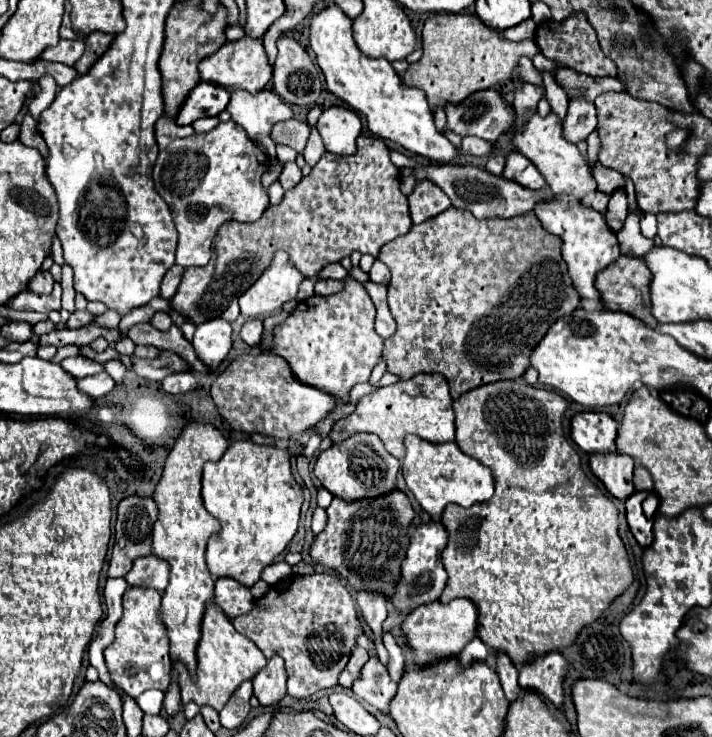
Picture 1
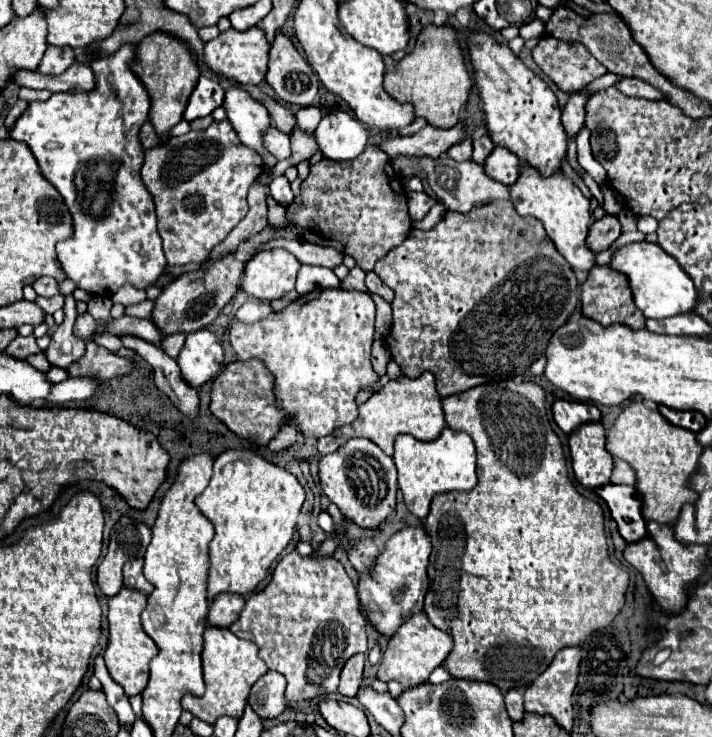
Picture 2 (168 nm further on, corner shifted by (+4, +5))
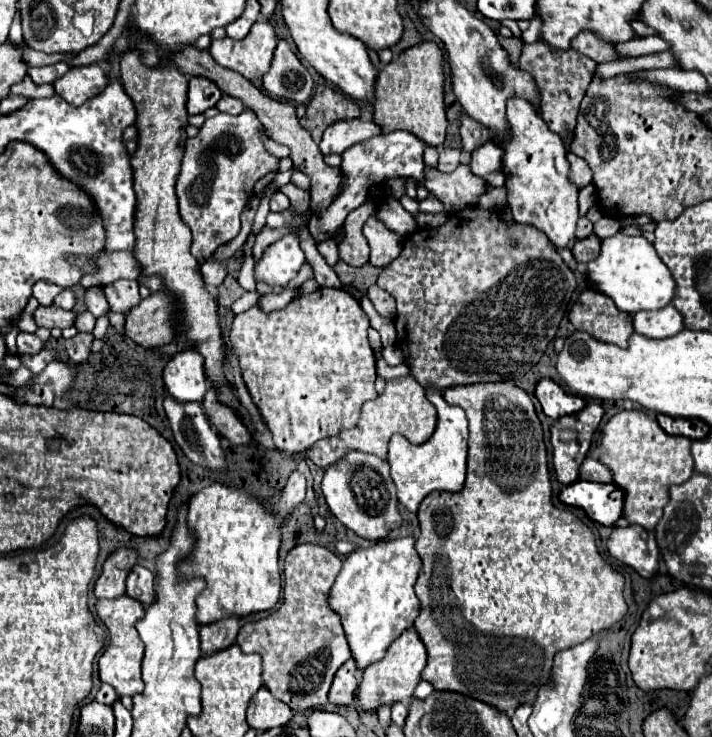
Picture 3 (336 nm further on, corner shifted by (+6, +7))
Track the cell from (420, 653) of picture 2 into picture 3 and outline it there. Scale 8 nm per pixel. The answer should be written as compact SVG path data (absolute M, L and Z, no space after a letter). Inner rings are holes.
M407 629L403 631L387 649L385 657L373 665L369 665L363 671L357 695L361 699L361 707L365 711L377 711L379 703L387 703L391 705L393 701L407 701L411 699L417 683L421 681L419 675L423 671L423 667L427 665L427 647L421 641L419 633L415 629Z

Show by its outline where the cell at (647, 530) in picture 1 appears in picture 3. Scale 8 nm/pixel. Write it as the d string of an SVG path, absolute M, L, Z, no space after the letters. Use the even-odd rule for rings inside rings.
M575 481L559 493L559 499L567 505L581 507L587 515L607 527L615 527L623 517L623 501L611 497L619 487L615 483L591 483L591 481Z

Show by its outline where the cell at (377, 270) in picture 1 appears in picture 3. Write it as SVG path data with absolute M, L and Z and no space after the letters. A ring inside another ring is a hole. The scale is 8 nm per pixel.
M371 285L369 291L367 291L367 295L369 295L369 299L373 301L375 309L377 309L383 317L393 319L393 313L397 313L397 311L395 311L395 299L393 299L393 295L389 295L385 289L381 289L381 287L377 287L377 285Z

